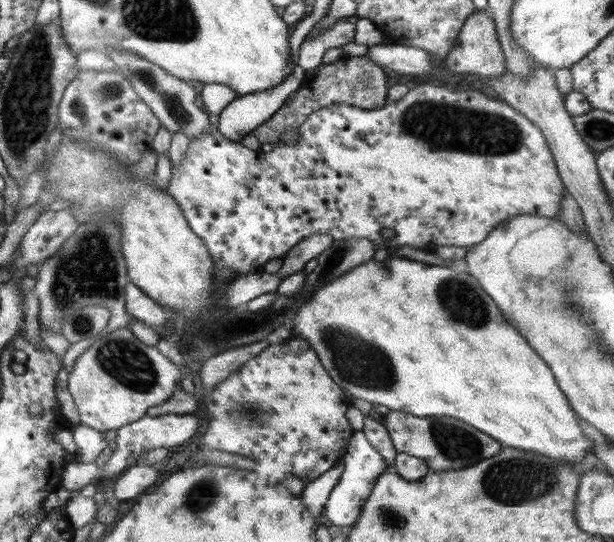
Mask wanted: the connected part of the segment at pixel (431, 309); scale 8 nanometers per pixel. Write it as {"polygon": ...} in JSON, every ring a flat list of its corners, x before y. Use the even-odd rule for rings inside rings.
{"polygon":[[390,255,389,257,381,263,374,259,367,261,359,267,347,270,343,275,329,280,324,286,317,288,311,299,307,299,301,305,301,309,297,311,297,315,293,319,291,328,293,336,303,338,310,343,333,381,342,389,346,389,350,397,365,399,373,405,386,405,390,410,404,411,417,417,429,417,429,415,455,417,455,419,461,419,461,421,469,423,471,427,477,427,479,431,491,435,493,439,497,439,499,443,503,443,507,447,517,447,523,451,537,451,548,458,571,465,583,461,586,453,591,452,593,447,583,434,578,423,579,417,569,405,560,386,557,385,553,372,526,342,526,339,515,330,515,327,505,320,493,299,487,296,477,279,463,268,447,269,447,267,439,267,439,265,409,261,409,259,403,259,402,256]]}

